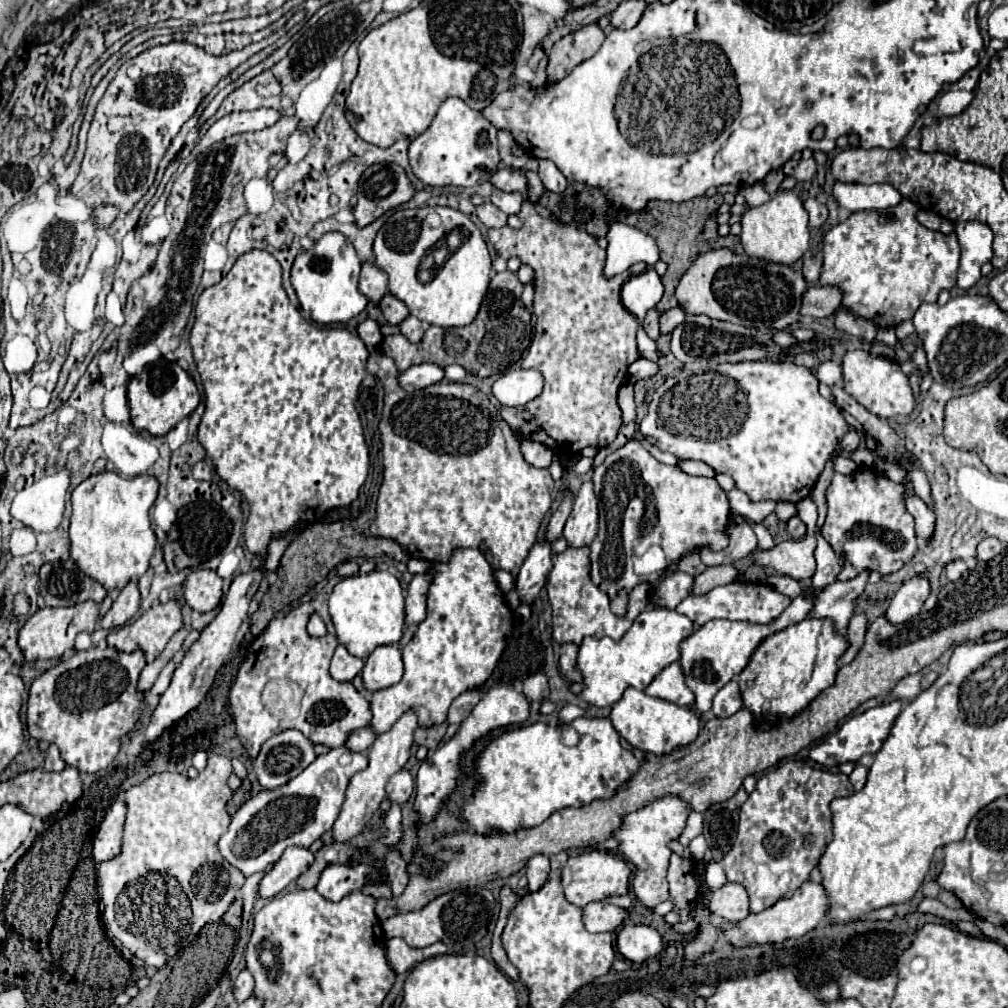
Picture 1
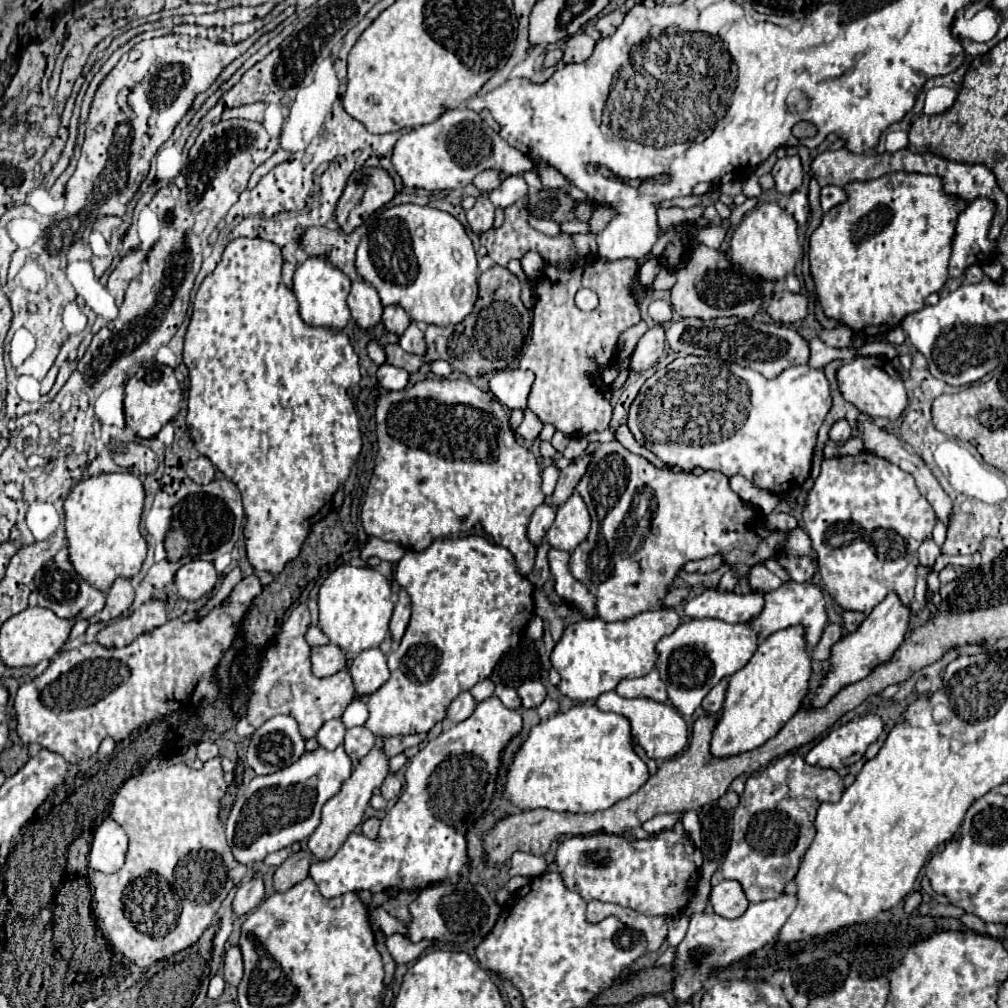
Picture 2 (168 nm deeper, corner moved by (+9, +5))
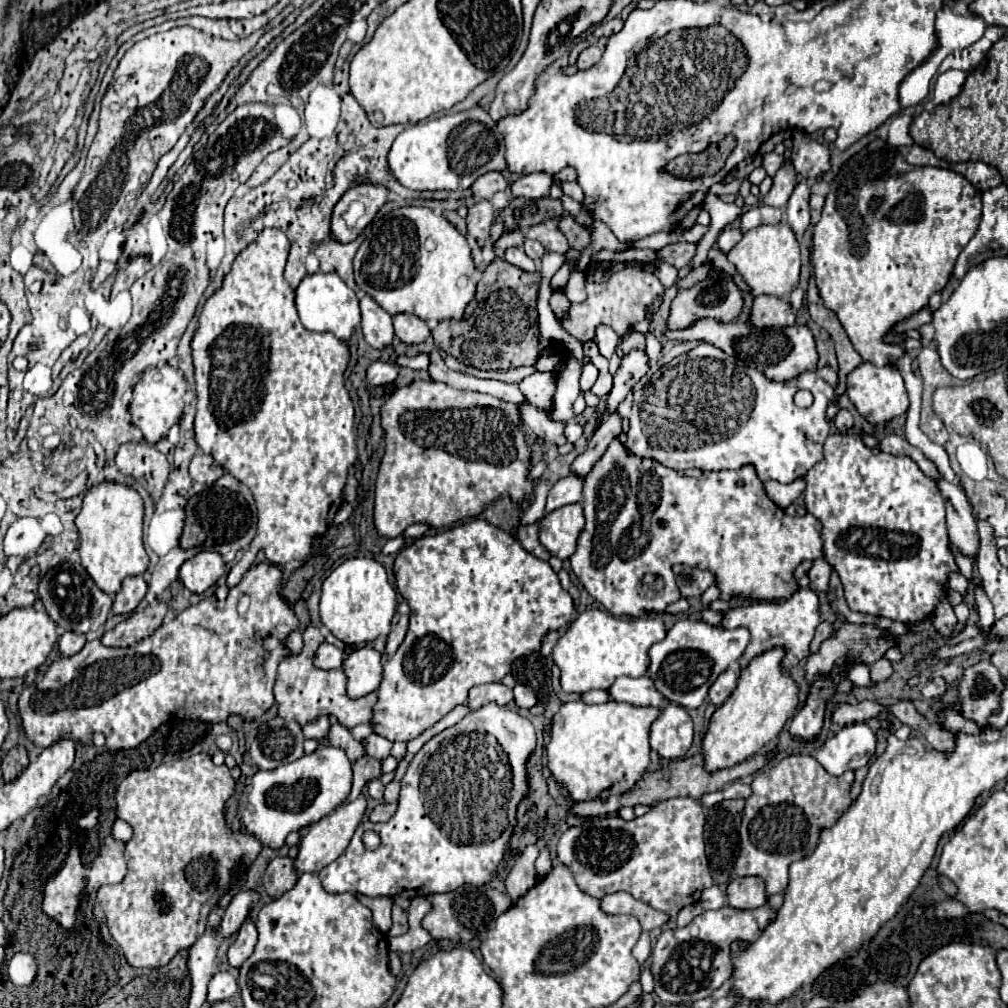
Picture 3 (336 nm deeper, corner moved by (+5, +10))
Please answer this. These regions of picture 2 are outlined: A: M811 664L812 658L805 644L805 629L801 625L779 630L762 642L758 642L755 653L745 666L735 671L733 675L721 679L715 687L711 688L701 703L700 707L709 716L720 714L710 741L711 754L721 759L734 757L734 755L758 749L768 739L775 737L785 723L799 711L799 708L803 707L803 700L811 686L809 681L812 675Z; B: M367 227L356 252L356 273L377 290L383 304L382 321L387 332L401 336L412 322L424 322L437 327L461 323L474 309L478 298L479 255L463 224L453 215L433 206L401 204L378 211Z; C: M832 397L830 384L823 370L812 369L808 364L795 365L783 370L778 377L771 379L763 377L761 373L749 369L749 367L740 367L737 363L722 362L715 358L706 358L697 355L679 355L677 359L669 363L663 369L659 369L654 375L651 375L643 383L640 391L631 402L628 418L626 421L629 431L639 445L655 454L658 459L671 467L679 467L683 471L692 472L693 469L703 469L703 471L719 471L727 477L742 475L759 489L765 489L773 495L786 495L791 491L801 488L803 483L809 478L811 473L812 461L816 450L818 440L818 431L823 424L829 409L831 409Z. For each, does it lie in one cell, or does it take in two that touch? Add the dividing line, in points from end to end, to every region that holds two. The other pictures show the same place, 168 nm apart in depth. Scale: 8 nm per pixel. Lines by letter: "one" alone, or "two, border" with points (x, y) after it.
A: two, border (728, 677), (724, 695), (720, 713)
B: two, border (383, 307), (389, 304), (396, 304), (404, 310), (412, 321)
C: one

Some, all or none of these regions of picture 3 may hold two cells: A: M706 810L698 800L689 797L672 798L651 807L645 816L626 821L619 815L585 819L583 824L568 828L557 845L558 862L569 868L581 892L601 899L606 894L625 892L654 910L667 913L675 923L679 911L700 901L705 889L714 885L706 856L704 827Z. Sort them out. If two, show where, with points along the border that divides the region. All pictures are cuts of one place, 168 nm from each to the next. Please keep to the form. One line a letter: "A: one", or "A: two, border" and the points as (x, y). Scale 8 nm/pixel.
A: one

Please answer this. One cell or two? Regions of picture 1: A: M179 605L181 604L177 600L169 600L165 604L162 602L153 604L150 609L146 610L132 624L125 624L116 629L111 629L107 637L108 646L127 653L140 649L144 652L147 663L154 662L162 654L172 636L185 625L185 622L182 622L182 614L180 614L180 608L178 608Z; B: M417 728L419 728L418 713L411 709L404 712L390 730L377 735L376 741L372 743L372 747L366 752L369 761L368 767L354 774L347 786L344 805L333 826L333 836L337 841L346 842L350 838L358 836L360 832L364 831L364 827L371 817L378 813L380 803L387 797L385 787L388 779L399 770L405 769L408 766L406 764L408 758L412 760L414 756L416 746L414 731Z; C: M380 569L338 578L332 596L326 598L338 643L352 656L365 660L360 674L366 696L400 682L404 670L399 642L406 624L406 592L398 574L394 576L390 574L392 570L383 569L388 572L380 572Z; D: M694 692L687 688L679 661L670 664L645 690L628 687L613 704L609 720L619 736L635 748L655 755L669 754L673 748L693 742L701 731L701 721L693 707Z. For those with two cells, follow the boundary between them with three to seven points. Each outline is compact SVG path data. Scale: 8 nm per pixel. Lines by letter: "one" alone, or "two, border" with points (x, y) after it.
A: one
B: one
C: two, border (398, 645), (378, 645), (364, 659)
D: two, border (643, 691), (680, 705), (690, 705), (692, 707)

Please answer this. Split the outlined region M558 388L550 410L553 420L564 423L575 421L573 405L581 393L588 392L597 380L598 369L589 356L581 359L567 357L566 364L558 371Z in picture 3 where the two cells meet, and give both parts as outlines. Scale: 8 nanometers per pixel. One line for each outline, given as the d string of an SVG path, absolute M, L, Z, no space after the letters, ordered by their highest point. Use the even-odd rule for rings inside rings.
M589 356L581 359L567 357L566 364L558 371L558 388L553 398L553 408L550 410L553 420L562 420L564 423L575 421L573 405L581 395L580 376L583 366L591 363Z
M593 363L586 364L582 368L581 376L580 376L580 390L582 393L588 392L591 390L592 386L595 384L595 380L597 380L598 369L594 366Z

